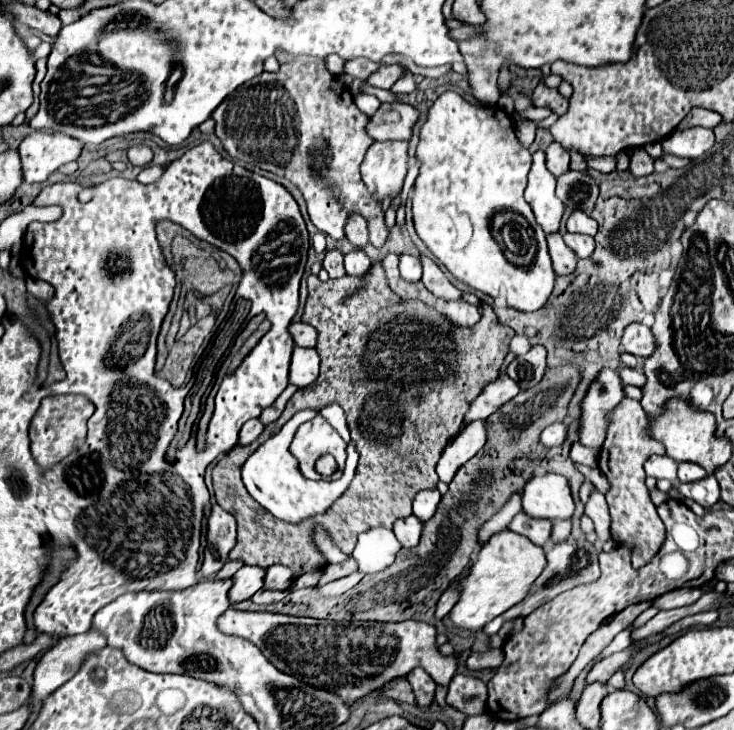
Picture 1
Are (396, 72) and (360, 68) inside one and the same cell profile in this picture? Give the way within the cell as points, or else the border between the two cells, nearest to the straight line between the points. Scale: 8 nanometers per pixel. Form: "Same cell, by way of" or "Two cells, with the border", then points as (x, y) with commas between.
Two cells, with the border (366, 82), (370, 78), (370, 75), (373, 75), (376, 71), (378, 71), (378, 69), (381, 66)

